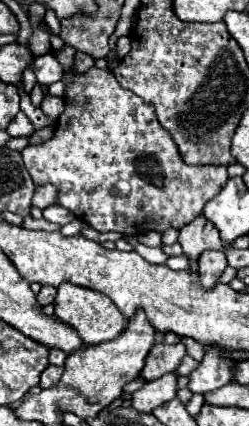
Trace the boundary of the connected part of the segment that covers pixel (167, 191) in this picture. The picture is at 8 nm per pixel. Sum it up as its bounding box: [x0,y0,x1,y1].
[22,45,228,235]

